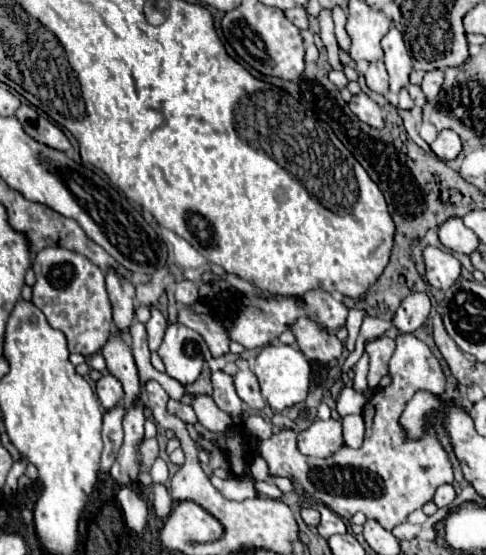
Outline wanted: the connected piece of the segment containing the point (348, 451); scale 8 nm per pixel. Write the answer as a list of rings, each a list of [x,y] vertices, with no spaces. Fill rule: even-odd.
[[[400,334],[396,338],[396,352],[390,360],[390,376],[392,384],[376,390],[366,402],[366,434],[364,444],[358,450],[342,446],[330,458],[304,456],[296,448],[296,432],[280,430],[272,438],[260,442],[260,456],[268,462],[270,474],[292,476],[300,482],[306,498],[326,504],[346,520],[356,512],[364,512],[366,518],[374,518],[386,530],[402,524],[410,512],[432,500],[440,484],[452,484],[453,466],[436,434],[438,410],[434,408],[426,414],[424,436],[420,438],[410,438],[400,424],[400,416],[416,392],[430,392],[436,398],[442,398],[446,378],[438,360],[422,340],[414,338],[414,334]]]

